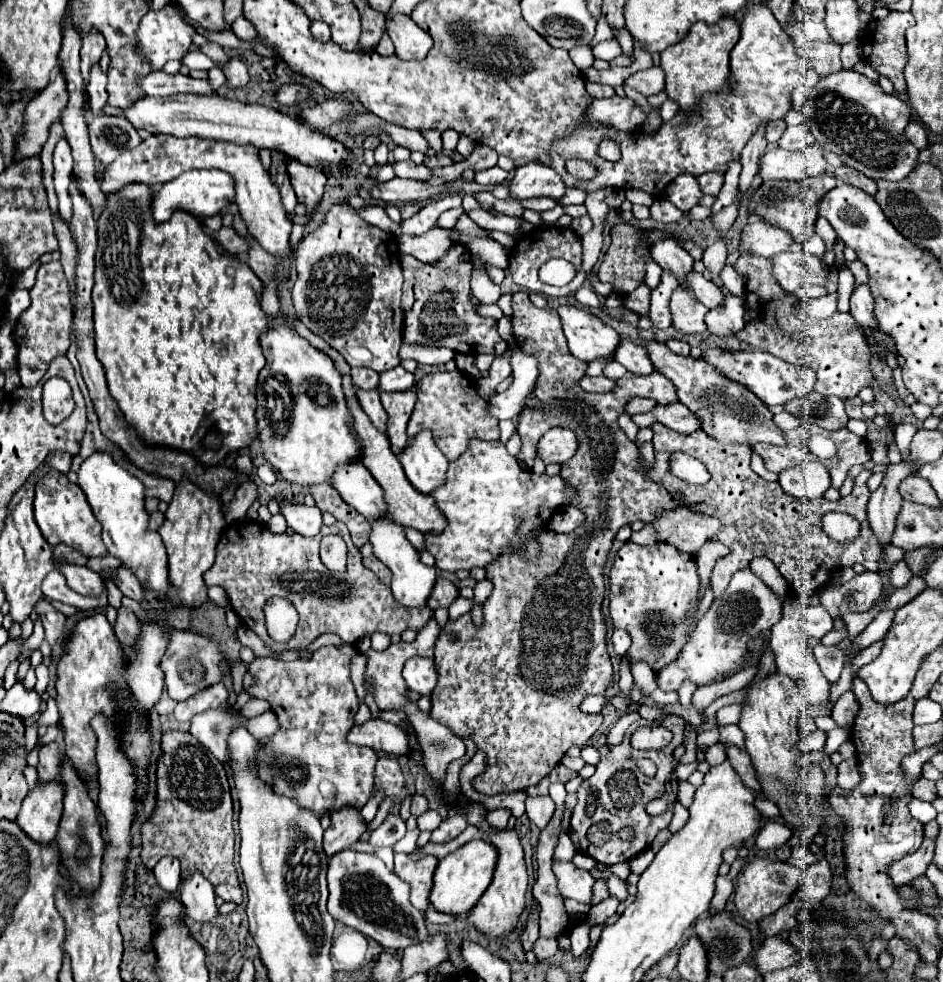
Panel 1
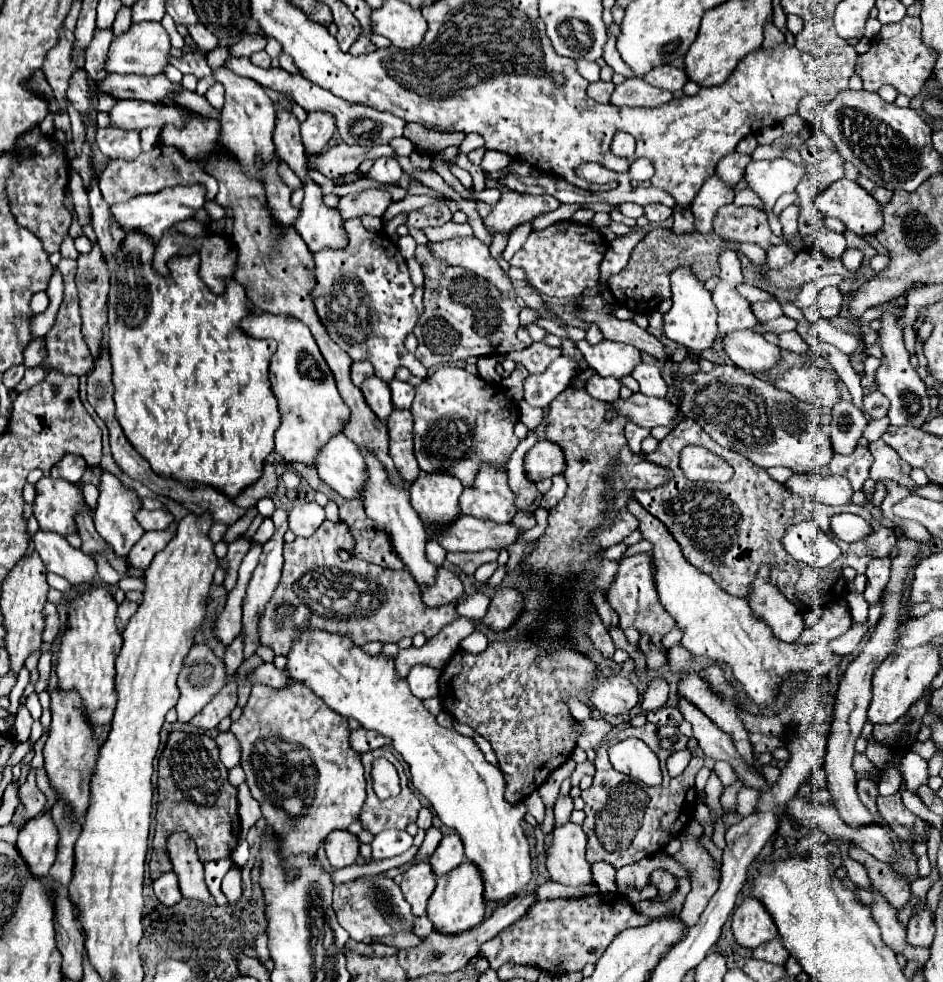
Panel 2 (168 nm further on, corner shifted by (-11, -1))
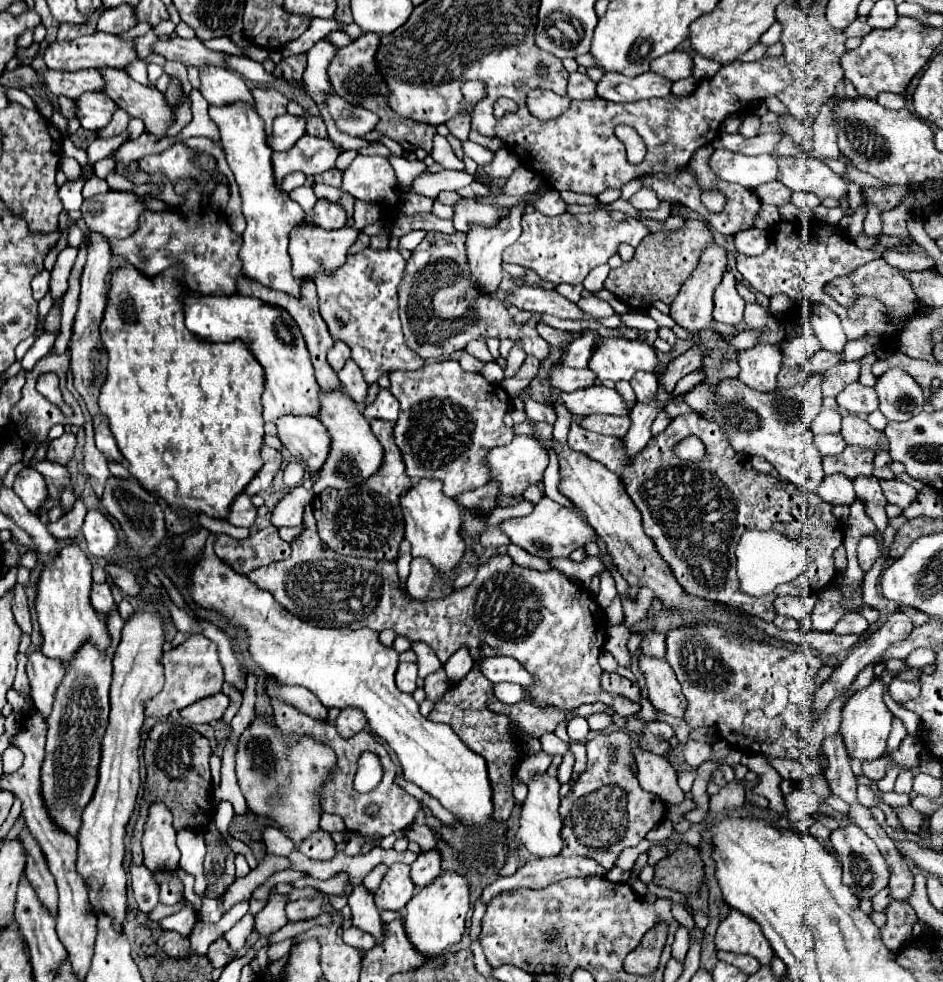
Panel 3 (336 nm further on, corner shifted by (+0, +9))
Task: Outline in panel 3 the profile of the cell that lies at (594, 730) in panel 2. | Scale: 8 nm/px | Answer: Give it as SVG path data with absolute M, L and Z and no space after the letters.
M593 714L587 718L587 722L593 732L605 732L613 724L613 718L611 714Z

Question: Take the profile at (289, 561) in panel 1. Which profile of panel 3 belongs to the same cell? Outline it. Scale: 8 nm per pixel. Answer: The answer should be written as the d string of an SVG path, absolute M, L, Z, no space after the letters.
M307 504L303 508L303 522L305 532L293 540L291 556L263 566L263 590L271 592L273 598L287 608L297 618L311 622L321 628L371 628L371 630L385 630L391 628L399 636L405 636L409 642L425 642L433 648L441 664L445 664L451 654L459 648L467 648L473 660L485 656L511 656L515 658L529 674L533 674L535 684L531 688L523 688L525 694L533 700L535 706L547 708L577 708L581 704L603 702L613 706L619 716L629 716L637 712L641 706L635 706L625 696L615 696L603 692L599 686L601 666L597 662L603 646L605 646L605 628L607 620L595 598L587 592L585 586L579 582L569 580L557 570L539 572L533 568L517 566L509 556L491 556L477 568L477 578L461 590L451 592L441 600L433 602L419 602L411 598L403 598L399 590L399 576L397 566L393 562L379 562L367 558L353 558L341 556L333 550L321 550L321 540L317 536L317 526L313 518L313 510Z

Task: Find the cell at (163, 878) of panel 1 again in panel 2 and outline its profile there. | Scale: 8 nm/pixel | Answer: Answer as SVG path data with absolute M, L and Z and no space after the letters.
M174 872L162 874L158 880L154 880L152 886L154 886L154 892L160 898L160 902L166 906L174 906L182 898L182 892L178 888L178 876L174 876Z

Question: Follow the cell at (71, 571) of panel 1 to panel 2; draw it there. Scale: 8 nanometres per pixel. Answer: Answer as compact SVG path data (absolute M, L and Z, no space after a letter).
M38 530L34 534L34 546L48 572L66 578L74 586L92 584L96 580L98 576L96 562L90 556L86 556L82 550L72 548L64 536Z

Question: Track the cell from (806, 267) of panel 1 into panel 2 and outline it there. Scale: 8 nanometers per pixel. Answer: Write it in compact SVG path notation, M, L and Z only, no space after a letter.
M780 244L780 246L774 246L766 254L766 258L768 258L768 266L772 270L778 270L778 268L784 268L786 264L790 264L790 260L794 260L794 254L786 244Z

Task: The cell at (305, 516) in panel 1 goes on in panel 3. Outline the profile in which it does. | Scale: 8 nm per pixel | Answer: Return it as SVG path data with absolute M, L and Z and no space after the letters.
M303 486L293 488L283 500L279 500L271 514L271 524L275 528L281 526L297 526L303 522L303 506L311 502L313 490L305 490Z

